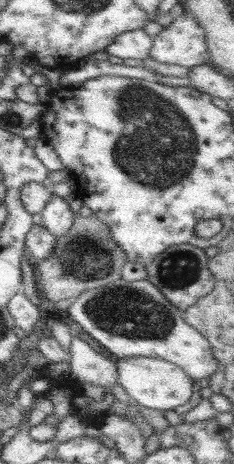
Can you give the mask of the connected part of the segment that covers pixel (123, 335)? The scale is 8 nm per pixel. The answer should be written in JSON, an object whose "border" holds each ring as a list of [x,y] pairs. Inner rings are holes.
{"border":[[[120,278],[104,287],[84,291],[66,309],[88,335],[117,358],[156,357],[181,368],[196,382],[217,372],[210,342],[182,319],[164,294],[148,280],[124,281]]]}

